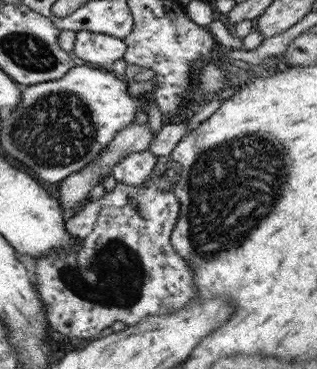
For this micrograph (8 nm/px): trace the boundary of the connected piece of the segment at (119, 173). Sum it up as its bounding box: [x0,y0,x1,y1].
[111,149,157,186]

